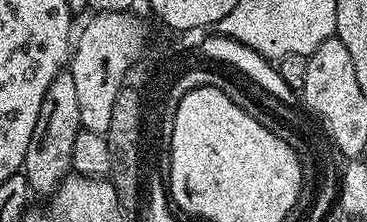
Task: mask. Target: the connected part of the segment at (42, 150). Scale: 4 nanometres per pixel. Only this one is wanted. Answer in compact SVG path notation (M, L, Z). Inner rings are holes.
M71 70L58 72L46 95L42 97L42 107L38 109L38 121L34 125L34 133L30 137L30 149L26 149L26 157L22 173L28 179L29 188L43 197L51 196L59 187L64 176L72 171L71 153L74 139L82 130L78 113L78 92L74 86Z

